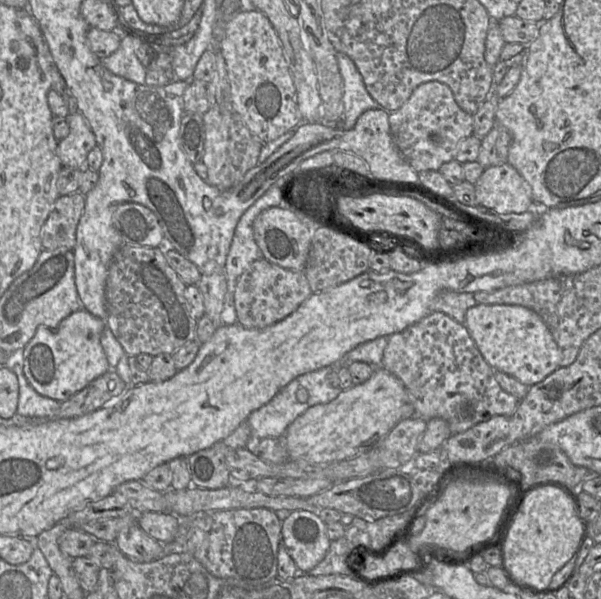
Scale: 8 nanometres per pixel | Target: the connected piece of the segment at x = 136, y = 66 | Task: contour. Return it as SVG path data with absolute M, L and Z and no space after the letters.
M122 34L119 48L110 56L100 59L112 74L137 84L145 84L146 68L136 56L136 49L143 43L132 35Z

